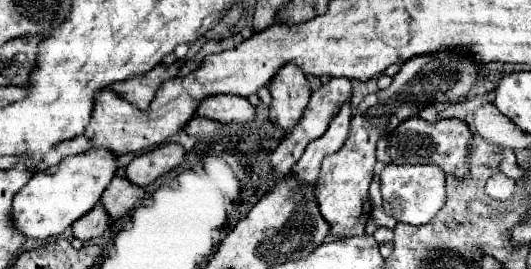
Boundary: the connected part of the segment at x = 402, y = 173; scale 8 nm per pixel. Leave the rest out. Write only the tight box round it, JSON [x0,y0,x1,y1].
[380,165,446,225]

